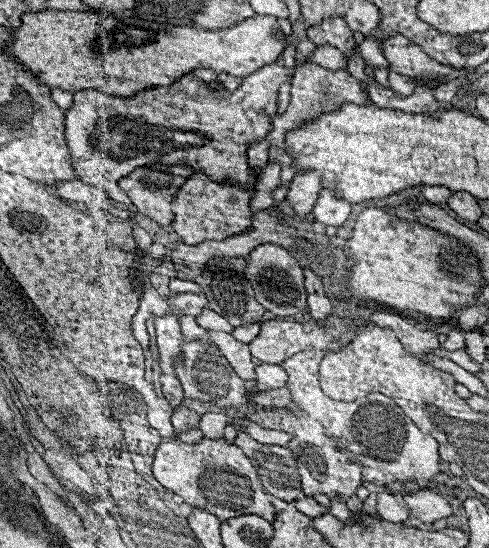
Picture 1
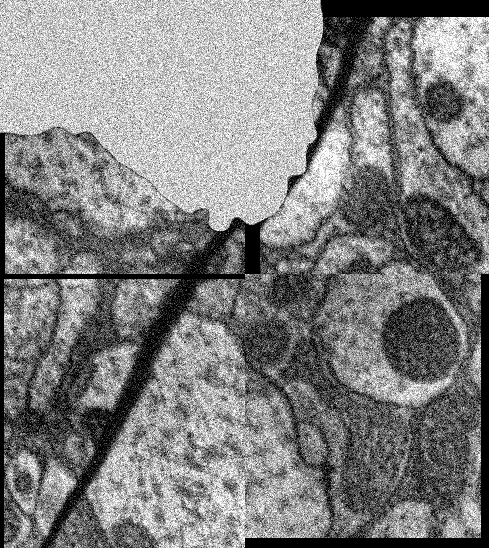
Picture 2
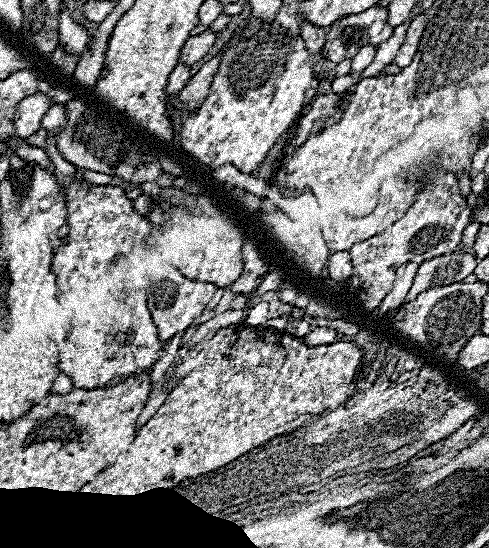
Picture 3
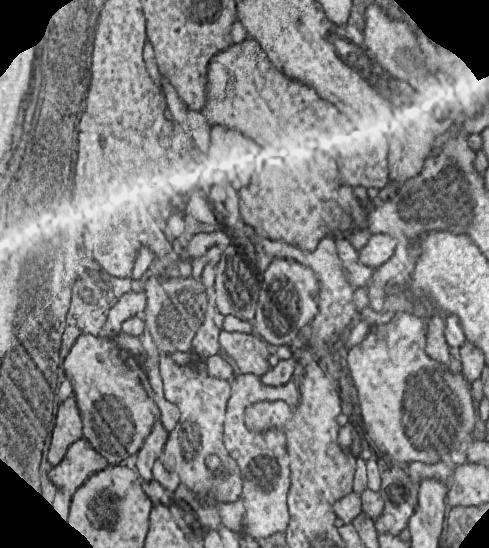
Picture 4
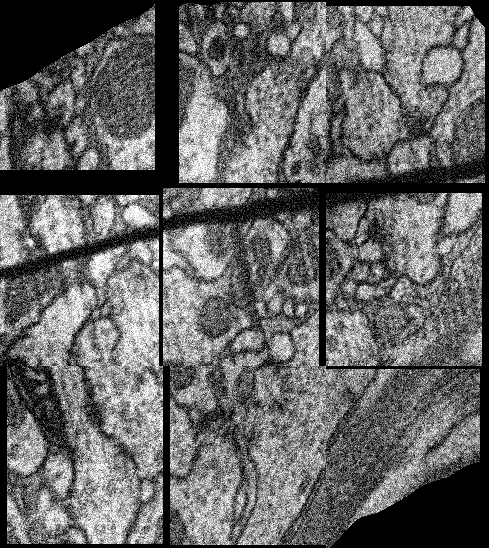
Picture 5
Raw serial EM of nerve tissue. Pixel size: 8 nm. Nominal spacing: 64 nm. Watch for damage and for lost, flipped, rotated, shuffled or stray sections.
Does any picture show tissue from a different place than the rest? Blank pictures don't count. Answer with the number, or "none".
2

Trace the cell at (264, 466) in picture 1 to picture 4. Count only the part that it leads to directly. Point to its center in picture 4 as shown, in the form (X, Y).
(155, 443)

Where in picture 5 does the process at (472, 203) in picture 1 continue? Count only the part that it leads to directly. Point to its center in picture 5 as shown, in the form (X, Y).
(78, 138)

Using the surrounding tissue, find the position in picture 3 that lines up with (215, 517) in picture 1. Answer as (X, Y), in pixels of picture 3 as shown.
(478, 337)

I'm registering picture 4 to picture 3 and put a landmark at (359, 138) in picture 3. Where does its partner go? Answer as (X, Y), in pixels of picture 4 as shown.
(309, 459)

